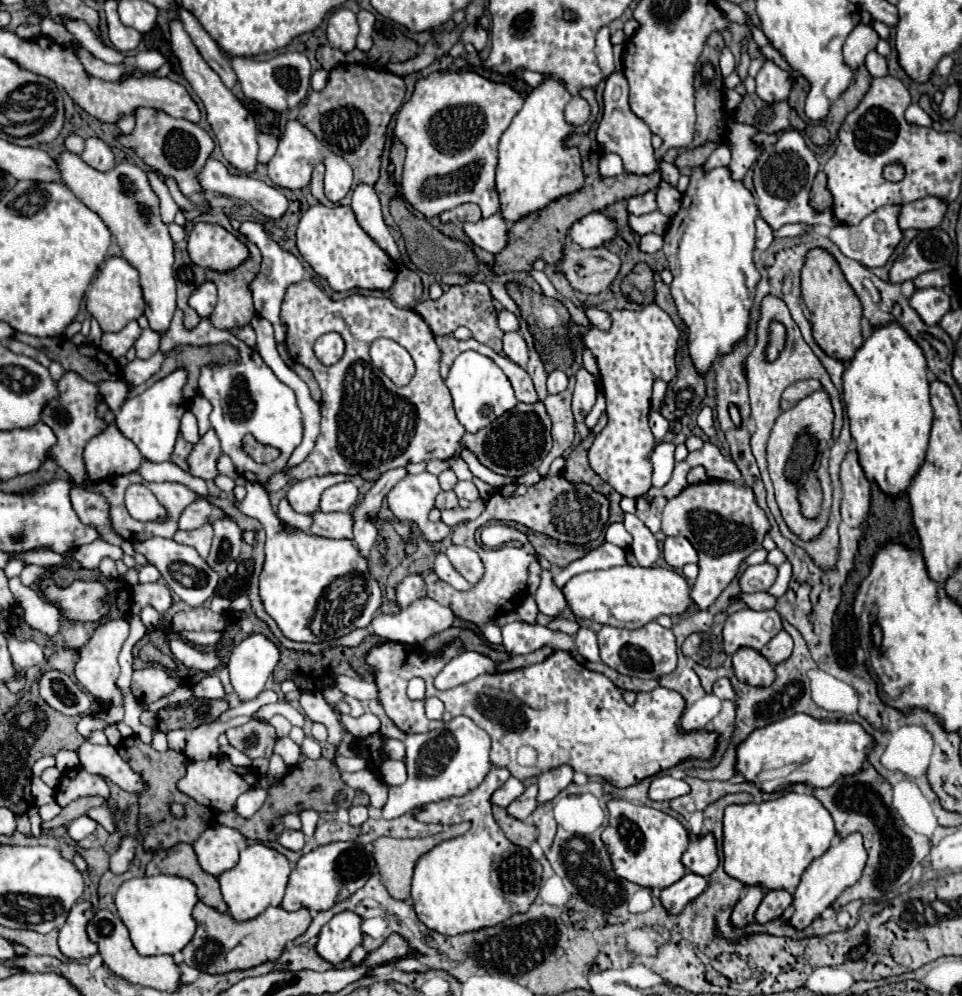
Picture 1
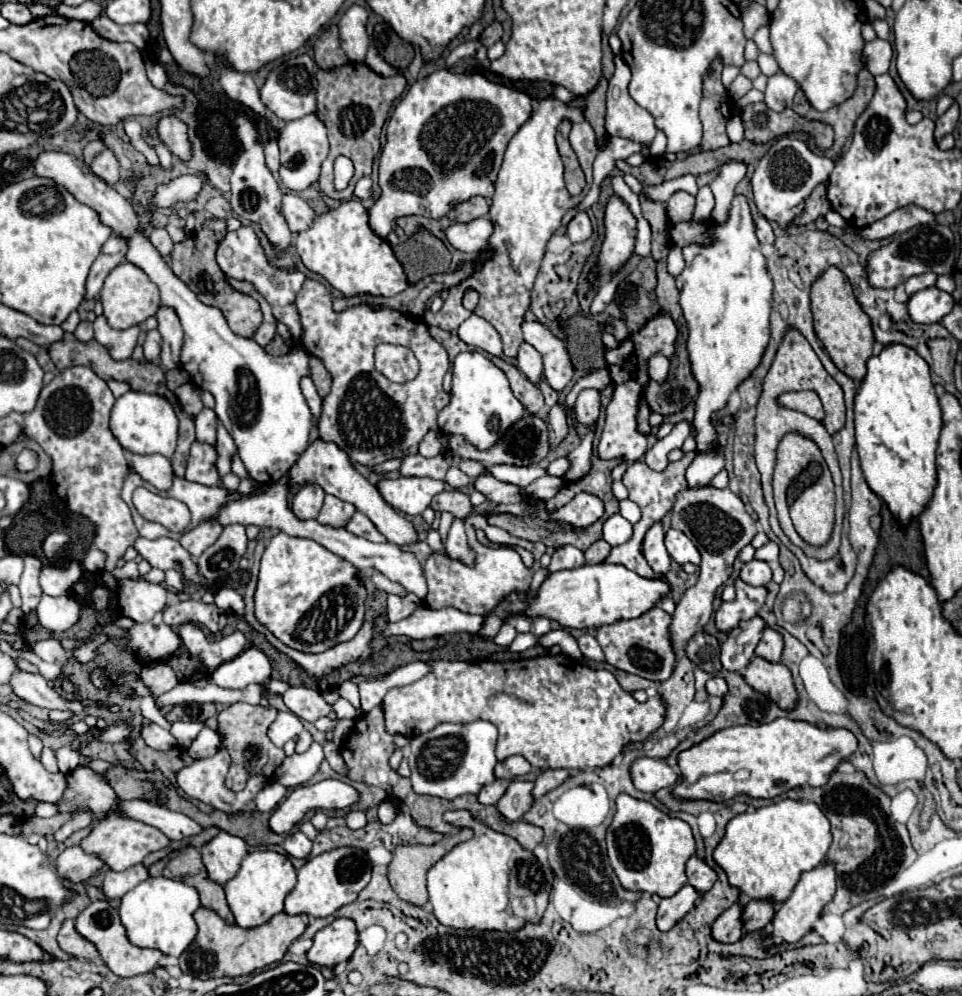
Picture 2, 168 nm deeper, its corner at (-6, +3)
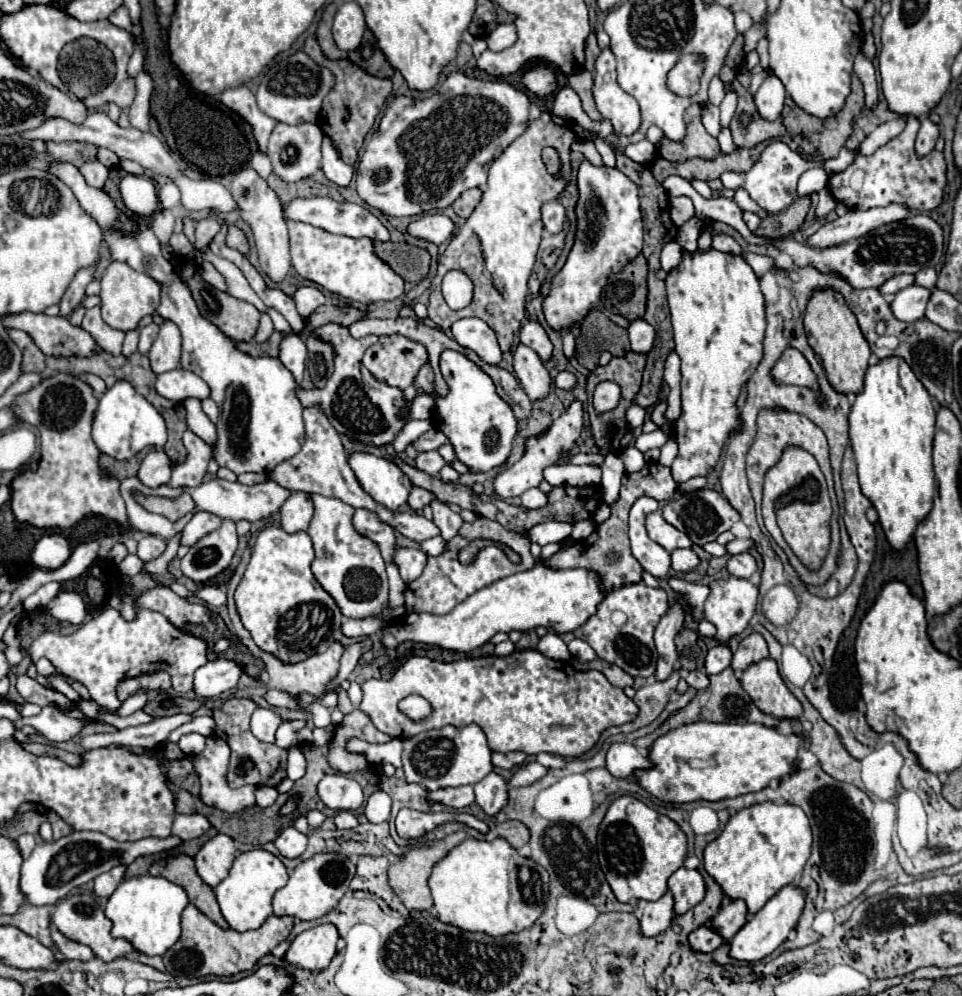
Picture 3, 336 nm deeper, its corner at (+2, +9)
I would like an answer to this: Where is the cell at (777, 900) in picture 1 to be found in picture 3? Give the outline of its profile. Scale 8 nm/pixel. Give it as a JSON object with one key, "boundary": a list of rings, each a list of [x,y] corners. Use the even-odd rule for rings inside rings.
{"boundary":[[[736,899],[732,901],[728,907],[722,907],[714,917],[712,917],[712,929],[724,939],[730,941],[730,937],[734,937],[734,933],[738,933],[738,929],[742,929],[742,925],[746,923],[748,911],[746,911],[746,903]]]}

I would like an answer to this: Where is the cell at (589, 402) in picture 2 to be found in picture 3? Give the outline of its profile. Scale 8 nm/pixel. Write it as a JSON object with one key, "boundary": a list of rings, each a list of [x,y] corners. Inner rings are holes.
{"boundary":[[[574,401],[558,419],[552,421],[552,425],[544,433],[526,439],[526,451],[520,457],[520,461],[516,461],[512,467],[508,467],[506,471],[502,471],[496,477],[496,481],[494,481],[496,493],[502,499],[508,499],[508,497],[518,497],[518,495],[522,495],[524,491],[528,491],[532,487],[538,487],[542,483],[542,479],[544,479],[542,471],[546,467],[550,467],[550,465],[556,465],[562,455],[566,455],[566,453],[572,451],[574,443],[578,441],[578,437],[582,433],[582,427],[584,427],[582,425],[582,403]]]}

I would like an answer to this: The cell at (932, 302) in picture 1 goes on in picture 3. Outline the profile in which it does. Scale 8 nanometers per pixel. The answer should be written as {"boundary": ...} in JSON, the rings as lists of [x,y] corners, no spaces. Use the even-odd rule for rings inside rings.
{"boundary":[[[910,285],[894,295],[894,301],[890,303],[890,309],[896,319],[900,321],[918,321],[924,317],[926,301],[930,297],[930,291],[918,285]]]}

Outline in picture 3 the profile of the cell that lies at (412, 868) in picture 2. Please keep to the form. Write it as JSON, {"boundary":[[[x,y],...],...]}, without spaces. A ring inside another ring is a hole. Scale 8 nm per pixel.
{"boundary":[[[458,831],[458,833],[452,833],[436,843],[432,843],[430,847],[420,847],[420,849],[412,849],[408,851],[400,861],[394,861],[388,869],[388,879],[390,879],[390,887],[394,889],[394,893],[400,897],[400,901],[408,907],[408,909],[418,909],[418,911],[428,911],[434,901],[432,901],[432,895],[430,895],[430,887],[428,887],[428,877],[432,873],[432,867],[444,859],[448,855],[448,851],[452,851],[456,845],[460,845],[462,841],[466,839],[466,833],[464,831]]]}

